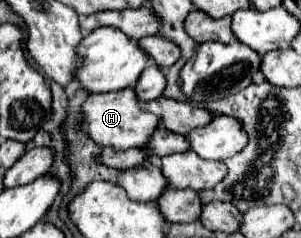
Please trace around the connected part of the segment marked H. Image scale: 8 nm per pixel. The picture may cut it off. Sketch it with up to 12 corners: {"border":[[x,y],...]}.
{"border":[[133,88],[89,94],[83,132],[113,150],[143,146],[159,124]]}

